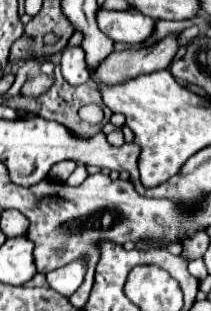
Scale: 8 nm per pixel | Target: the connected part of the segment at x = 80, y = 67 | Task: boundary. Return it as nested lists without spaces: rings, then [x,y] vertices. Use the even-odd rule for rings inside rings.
[[[72,46],[66,48],[62,52],[62,60],[60,60],[60,68],[64,78],[70,84],[84,84],[90,78],[88,72],[88,64],[86,64],[86,56],[84,56],[84,48],[82,46]]]

